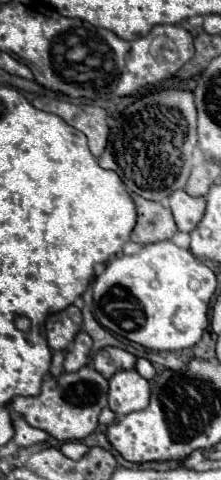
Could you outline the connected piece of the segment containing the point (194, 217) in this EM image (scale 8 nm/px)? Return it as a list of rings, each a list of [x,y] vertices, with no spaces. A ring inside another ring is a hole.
[[[185,190],[173,192],[169,196],[169,204],[175,216],[175,224],[181,232],[195,230],[205,214],[205,198],[193,198]]]

